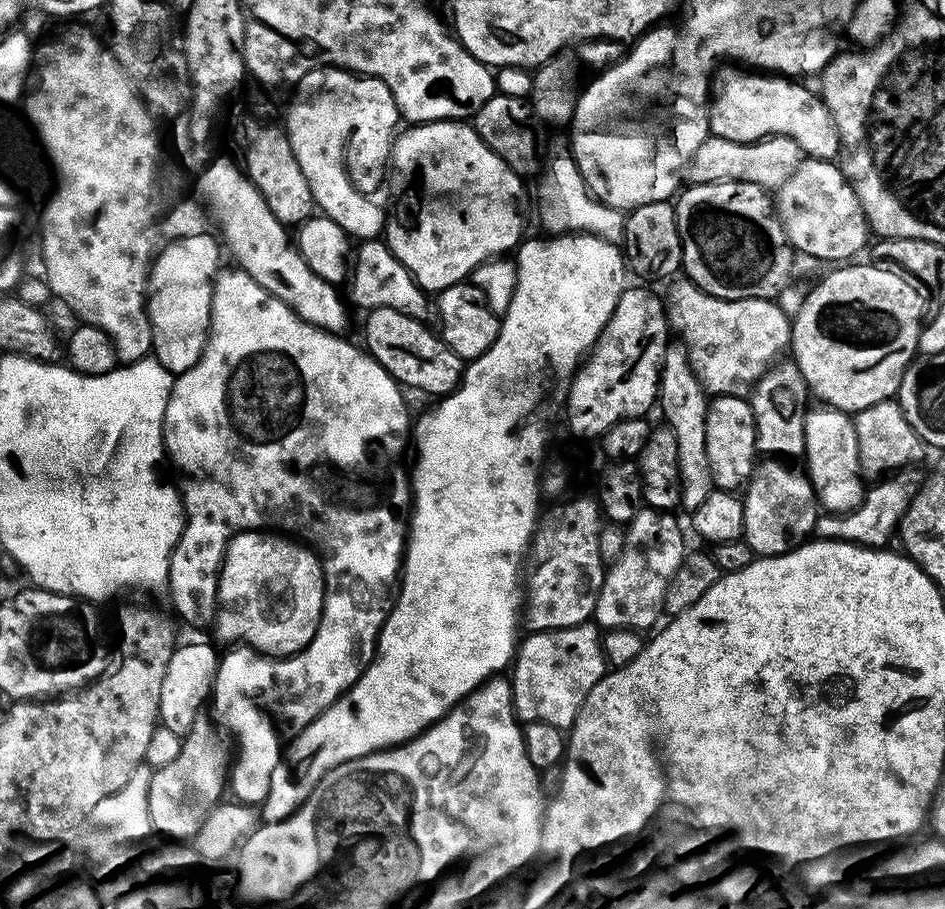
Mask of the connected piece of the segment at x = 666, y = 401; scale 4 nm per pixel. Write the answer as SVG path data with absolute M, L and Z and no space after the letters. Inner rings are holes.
M683 354L665 355L660 374L660 391L658 408L664 411L667 427L674 430L674 438L678 438L678 462L680 463L680 503L688 510L695 510L706 502L706 498L714 491L710 466L706 458L706 414L709 397L704 387L696 380L692 368L688 365L688 357Z

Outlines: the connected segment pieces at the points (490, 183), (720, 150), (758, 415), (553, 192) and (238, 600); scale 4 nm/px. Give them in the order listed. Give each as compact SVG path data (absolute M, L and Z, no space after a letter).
M433 120L431 124L418 124L415 131L405 127L395 139L399 143L399 148L396 148L396 161L394 162L399 163L402 170L410 174L410 179L396 203L391 205L386 229L386 243L394 254L394 258L398 258L398 262L402 262L402 266L406 266L409 274L416 279L418 287L423 288L429 294L439 294L443 288L467 281L479 264L483 264L486 260L503 257L521 243L522 237L525 235L525 233L523 234L524 216L520 213L524 208L525 181L514 170L510 170L510 166L506 166L506 162L502 162L502 158L498 158L498 154L494 154L494 150L490 150L490 146L486 146L486 142L482 142L482 138L471 123L459 120Z
M709 135L708 139L692 155L692 163L686 169L686 176L692 184L713 184L719 180L741 180L754 182L765 190L775 190L798 170L802 153L793 140L785 136L772 136L767 140L755 140L753 144L730 142L726 138Z
M784 359L773 363L768 371L762 373L755 381L756 389L755 384L751 389L753 392L752 396L750 395L750 403L756 427L756 451L760 454L772 452L768 454L775 454L780 458L799 457L804 451L804 431L810 411L810 393L806 378L802 378L802 370L798 370L795 360Z
M571 155L556 156L553 160L551 157L543 176L544 181L540 184L540 220L549 228L549 233L591 234L609 242L623 237L625 217L617 209L600 203L589 192Z
M268 530L237 532L228 541L228 549L220 565L216 602L214 621L216 632L222 639L236 640L232 642L239 642L273 658L293 656L310 643L320 625L324 609L324 570L320 566L320 558L303 543Z

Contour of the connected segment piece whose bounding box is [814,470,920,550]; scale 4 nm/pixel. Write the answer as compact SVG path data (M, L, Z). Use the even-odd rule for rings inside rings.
M912 470L881 479L867 489L864 501L847 514L824 514L817 519L814 529L817 537L826 540L846 540L866 548L883 549L897 535L900 519L906 514L912 499L918 494L920 484Z

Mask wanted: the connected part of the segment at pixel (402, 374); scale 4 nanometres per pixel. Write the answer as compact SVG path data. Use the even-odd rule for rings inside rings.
M374 308L364 320L363 347L367 355L375 358L393 380L405 389L417 388L420 392L429 392L435 398L443 398L455 392L464 379L466 362L435 331L432 332L423 320L402 314L389 308Z

